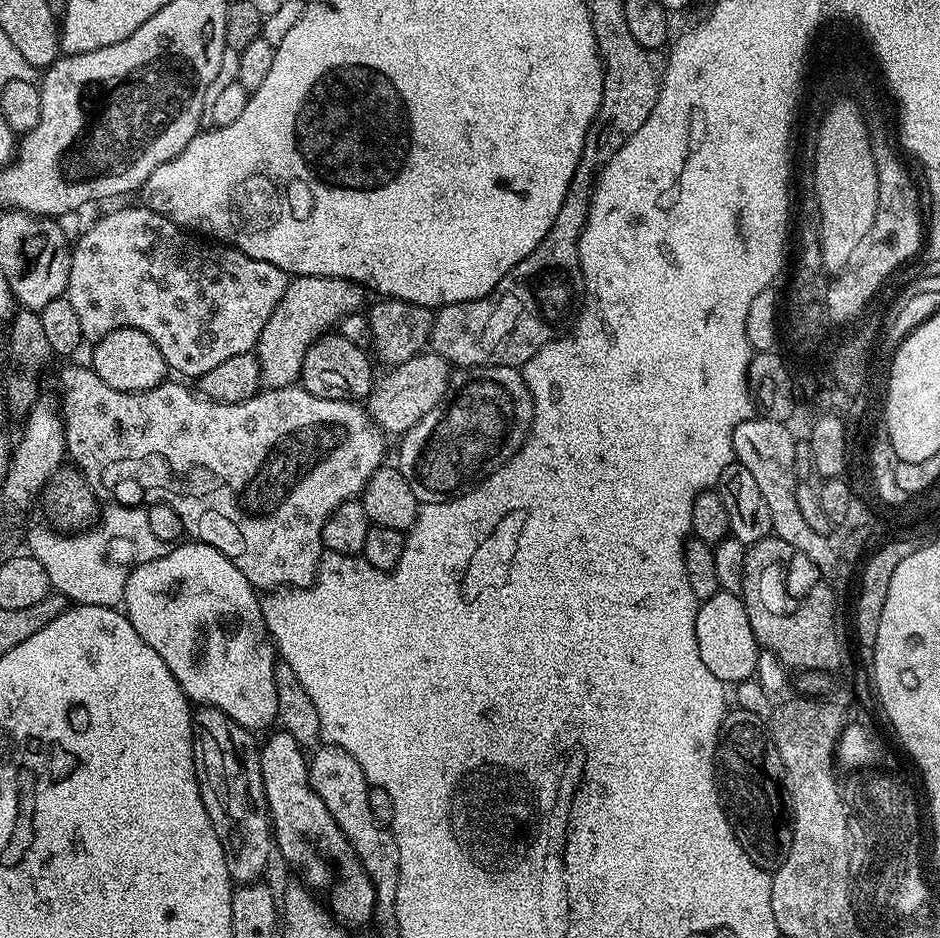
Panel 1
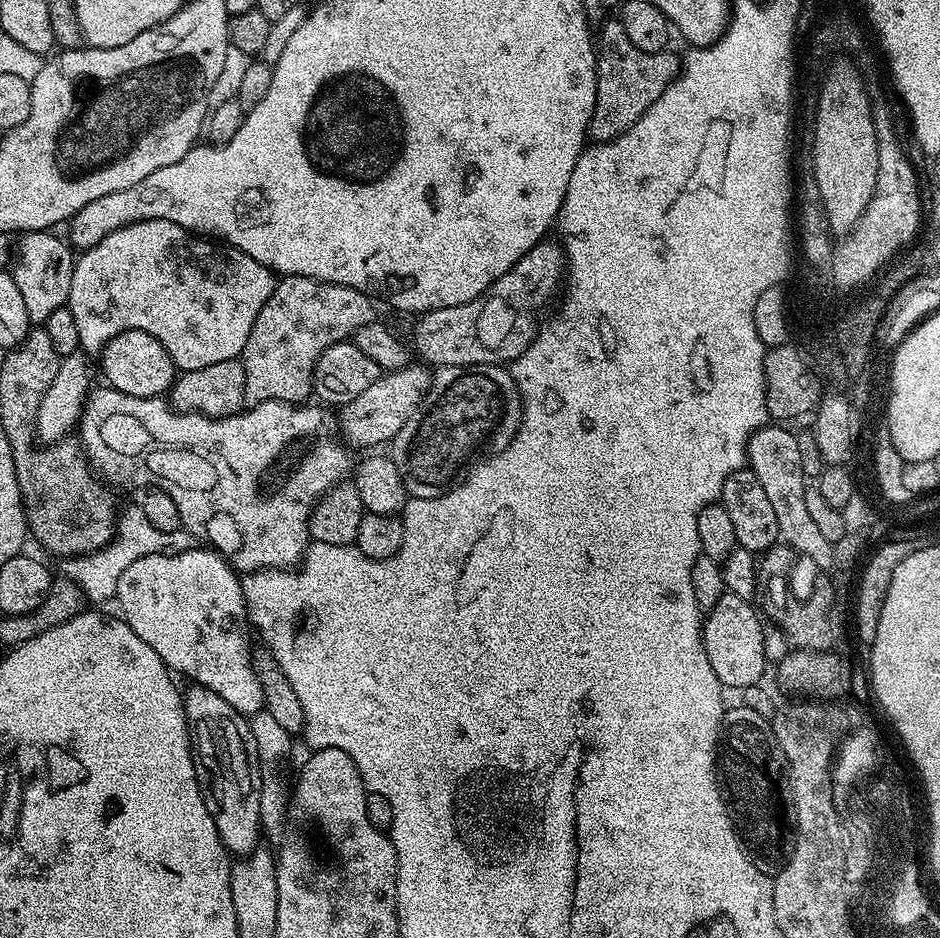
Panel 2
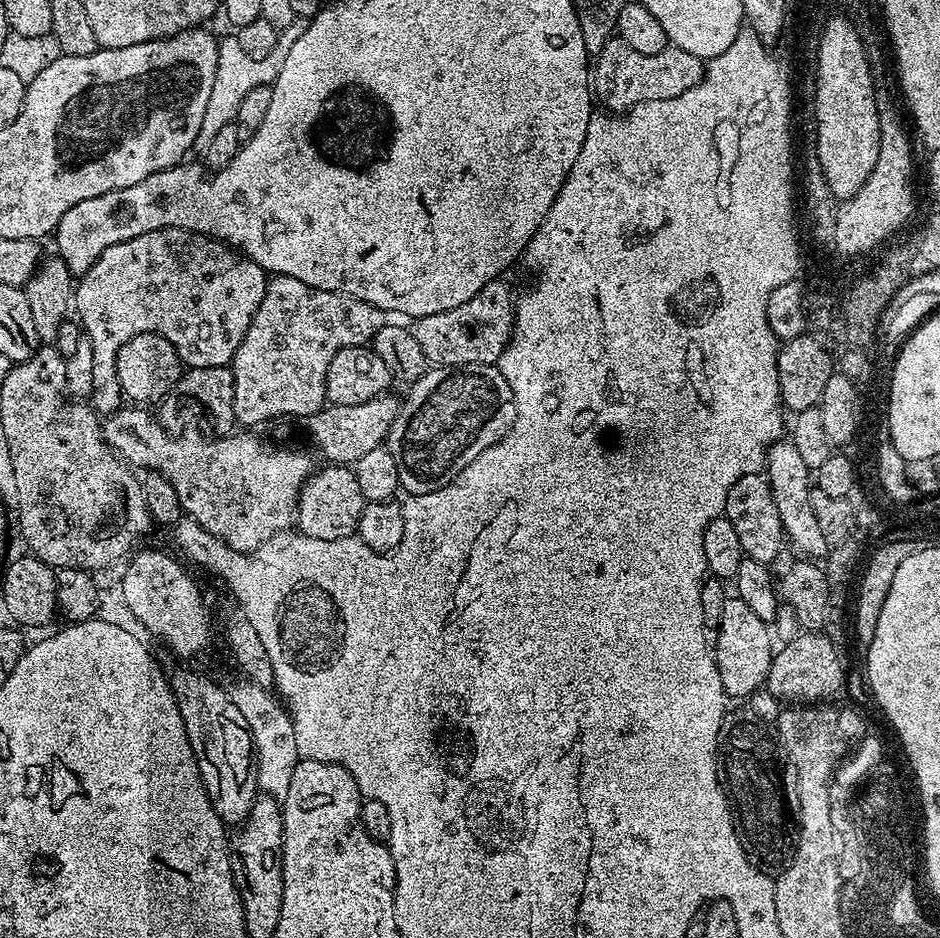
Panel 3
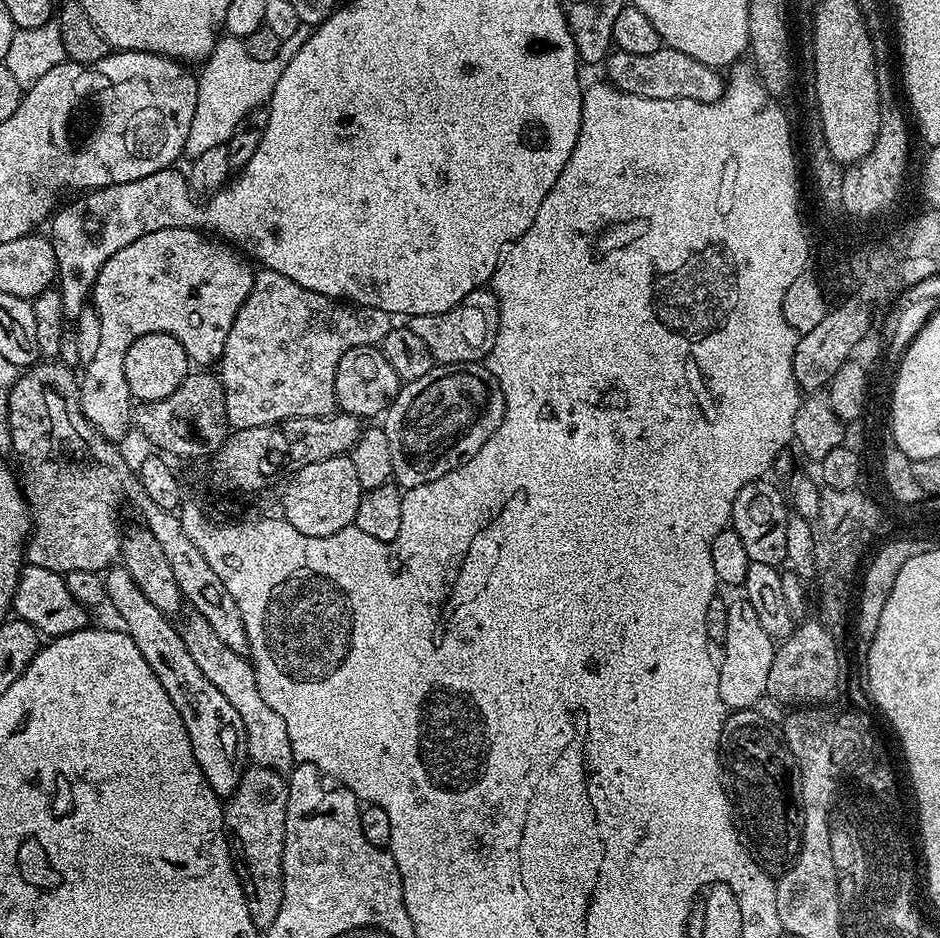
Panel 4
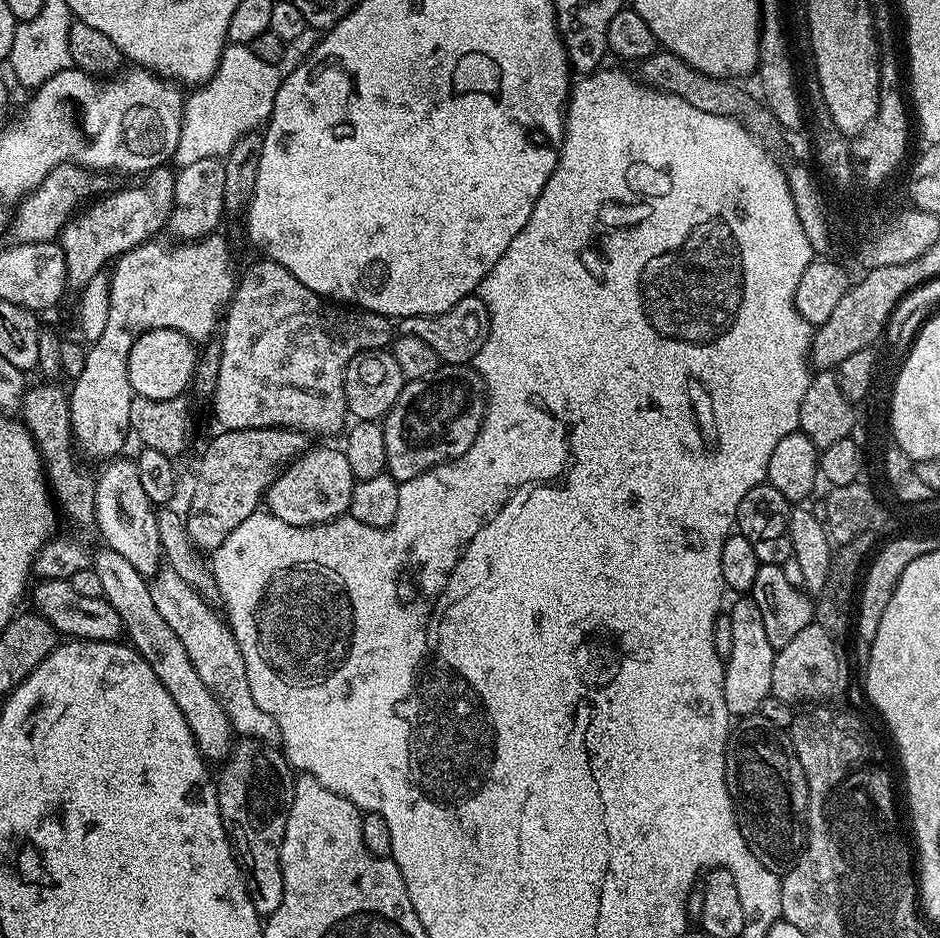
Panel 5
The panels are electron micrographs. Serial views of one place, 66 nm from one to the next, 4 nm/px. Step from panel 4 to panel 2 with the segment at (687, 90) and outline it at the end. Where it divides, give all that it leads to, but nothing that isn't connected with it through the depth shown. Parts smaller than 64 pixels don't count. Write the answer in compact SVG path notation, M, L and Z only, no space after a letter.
M619 18L605 19L599 28L594 40L596 46L596 105L592 111L592 120L588 124L588 134L593 141L607 142L615 136L621 136L630 126L634 126L634 122L638 122L638 118L646 114L649 106L658 102L658 98L662 98L668 85L679 76L682 60L679 55L675 56L672 50L663 52L638 50L638 46L630 42L630 37L626 34Z

